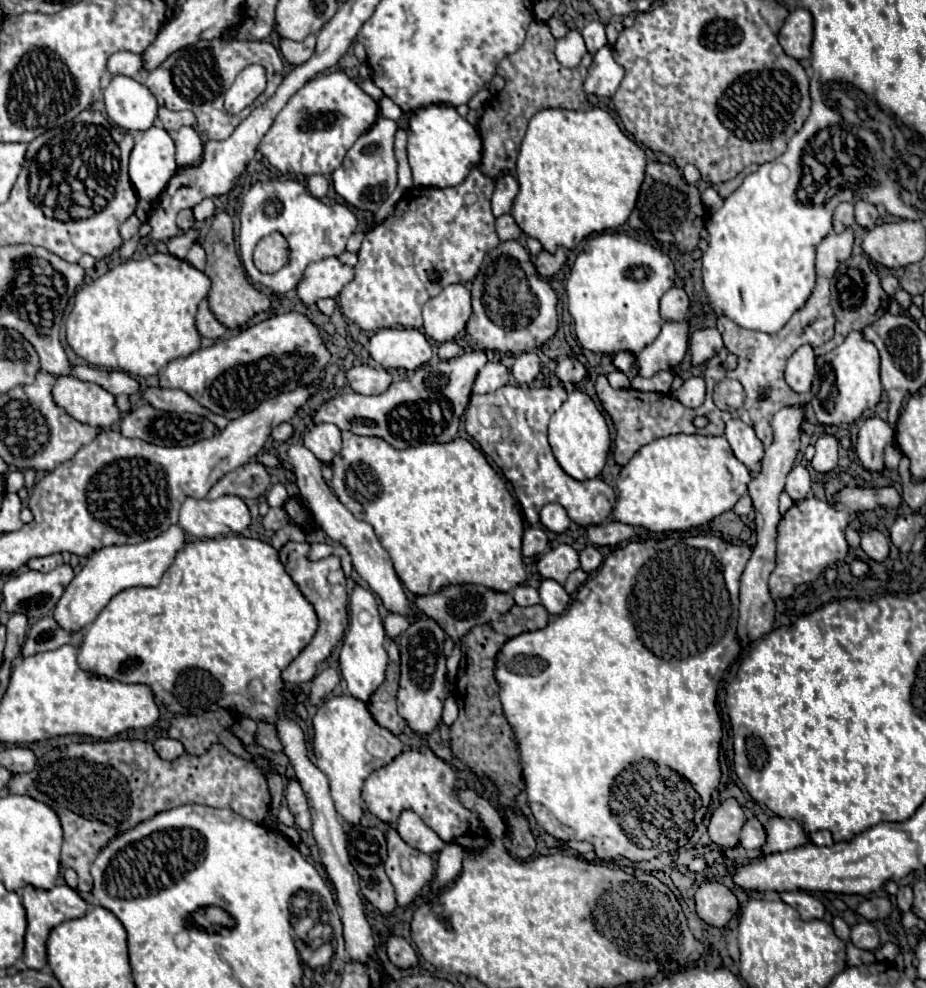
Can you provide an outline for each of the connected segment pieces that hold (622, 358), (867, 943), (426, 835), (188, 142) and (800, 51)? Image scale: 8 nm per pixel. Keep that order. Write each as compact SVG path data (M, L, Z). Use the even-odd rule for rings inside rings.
M628 352L616 354L616 356L612 358L612 364L614 364L620 372L624 372L626 376L632 376L632 374L634 374L634 356L628 354Z
M860 922L852 928L852 944L862 950L876 950L880 946L878 930L870 922Z
M410 810L402 812L402 816L396 824L396 830L408 846L412 846L424 854L440 852L446 846L446 842Z
M182 127L172 134L176 146L178 166L192 166L200 162L203 142L192 127Z
M796 8L786 18L780 34L780 46L784 52L796 60L810 58L812 44L812 14L804 8Z

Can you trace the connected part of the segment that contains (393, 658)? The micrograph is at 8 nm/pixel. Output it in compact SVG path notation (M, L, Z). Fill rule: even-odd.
M390 642L386 650L388 650L386 680L370 698L368 710L378 726L390 730L392 734L402 734L406 722L404 722L404 718L400 718L400 714L396 710L396 690L398 690L398 678L400 678L400 654L398 654L396 642Z

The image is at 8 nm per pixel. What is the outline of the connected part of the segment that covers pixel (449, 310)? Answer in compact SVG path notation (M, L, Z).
M462 284L446 286L436 298L424 304L424 332L436 342L448 342L460 334L472 314L470 292Z

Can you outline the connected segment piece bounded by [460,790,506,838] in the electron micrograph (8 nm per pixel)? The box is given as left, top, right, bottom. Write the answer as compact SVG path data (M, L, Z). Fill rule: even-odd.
M464 790L464 792L460 792L460 800L464 802L466 808L478 812L484 828L486 828L492 836L496 836L496 838L504 838L504 836L506 836L506 824L504 824L504 820L502 820L502 814L500 814L488 800L476 796L474 790Z

